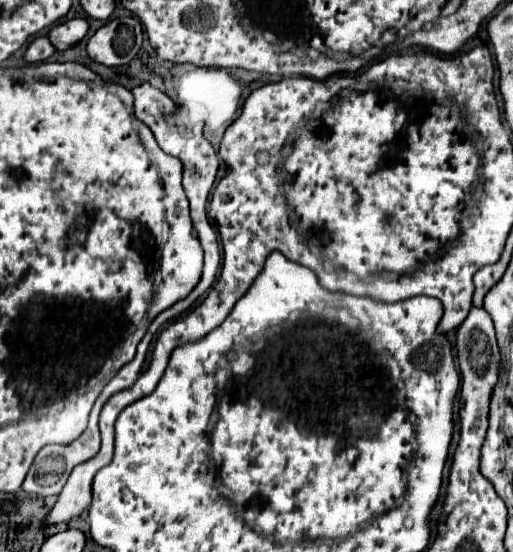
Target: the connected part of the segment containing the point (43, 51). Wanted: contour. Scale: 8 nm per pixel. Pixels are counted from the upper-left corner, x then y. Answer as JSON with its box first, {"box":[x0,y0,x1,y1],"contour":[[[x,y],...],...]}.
{"box":[26,37,56,63],"contour":[[[36,37],[32,43],[30,43],[30,47],[26,49],[26,61],[30,61],[30,63],[38,63],[38,61],[46,61],[52,53],[54,53],[56,49],[54,49],[54,45],[50,43],[50,39],[48,37]]]}

